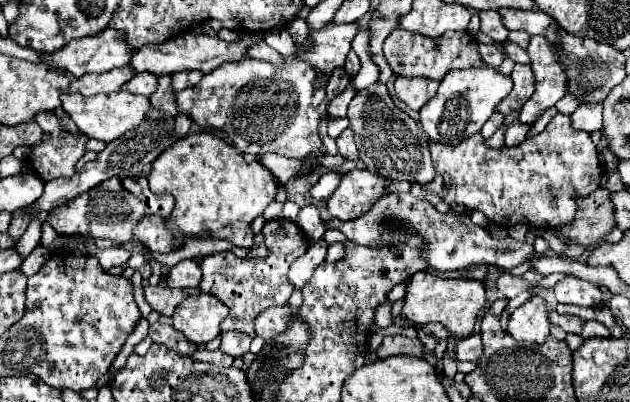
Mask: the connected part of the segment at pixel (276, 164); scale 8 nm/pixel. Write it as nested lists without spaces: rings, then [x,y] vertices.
[[[274,153],[262,155],[260,163],[266,169],[270,169],[280,179],[280,183],[286,183],[288,179],[298,177],[302,173],[302,167],[304,167],[302,159],[286,159],[286,157],[280,157],[280,155],[274,155]]]

